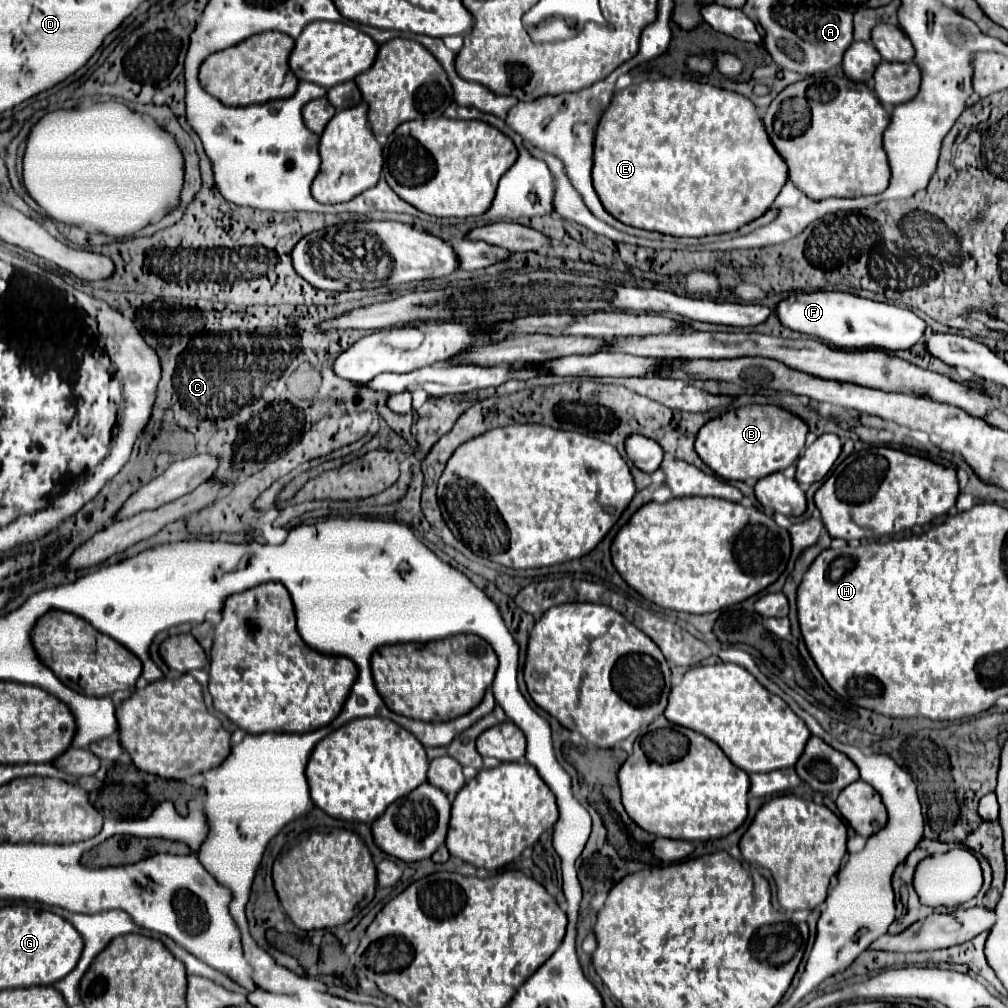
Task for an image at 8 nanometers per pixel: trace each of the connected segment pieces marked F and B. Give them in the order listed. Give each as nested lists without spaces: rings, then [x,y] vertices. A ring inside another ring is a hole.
[[[799,292],[781,300],[775,308],[783,326],[819,338],[835,348],[883,348],[885,352],[897,352],[911,348],[923,340],[925,322],[909,308],[867,300],[849,292]]]
[[[747,405],[727,410],[703,424],[695,452],[723,480],[759,480],[795,464],[805,446],[805,434],[807,424],[789,410],[776,405]]]

